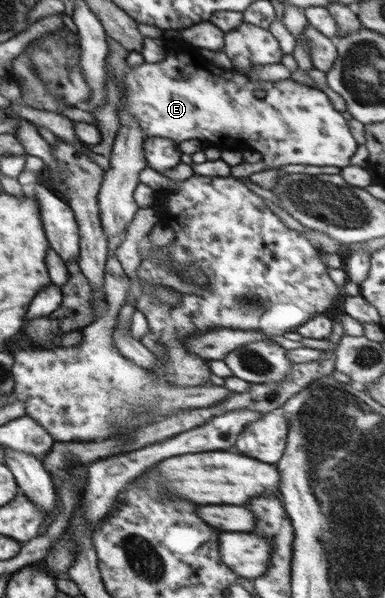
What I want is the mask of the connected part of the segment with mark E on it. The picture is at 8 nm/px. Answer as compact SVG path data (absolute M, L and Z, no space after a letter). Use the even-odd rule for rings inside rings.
M243 22L239 27L232 29L230 32L224 32L224 47L222 52L227 55L227 58L232 62L230 70L221 70L219 68L213 69L205 64L204 60L198 56L199 49L187 41L179 41L181 45L169 45L167 50L167 57L164 61L159 63L146 63L131 69L127 72L125 77L125 86L127 86L127 110L135 116L135 120L139 122L139 126L143 128L145 137L155 136L156 138L167 138L173 140L177 145L187 139L199 139L211 142L214 147L221 147L221 150L233 151L242 150L244 148L251 149L251 151L258 151L262 155L262 160L267 167L285 167L285 165L317 165L317 167L345 167L350 165L351 157L353 157L359 143L351 133L347 114L343 114L333 108L333 104L327 95L320 90L320 88L311 88L291 80L291 78L282 79L276 82L261 82L257 78L251 78L251 69L263 65L274 65L281 63L284 52L280 49L279 41L269 32L268 29L263 29L258 25ZM255 91L263 91L263 98L259 99L259 95L255 95Z

